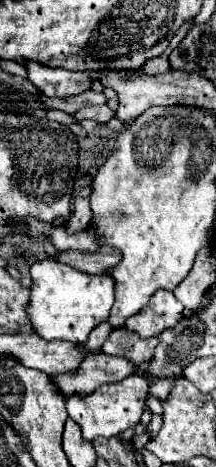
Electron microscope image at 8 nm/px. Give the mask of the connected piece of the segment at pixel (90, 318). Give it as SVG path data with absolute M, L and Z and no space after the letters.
M53 258L39 260L31 266L31 296L27 314L33 324L33 330L41 338L85 342L89 332L109 316L111 306L113 280L109 276L81 274Z

